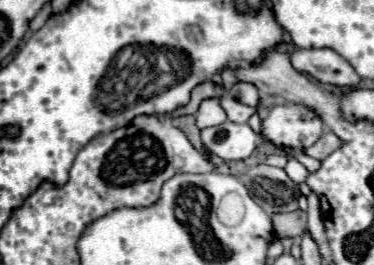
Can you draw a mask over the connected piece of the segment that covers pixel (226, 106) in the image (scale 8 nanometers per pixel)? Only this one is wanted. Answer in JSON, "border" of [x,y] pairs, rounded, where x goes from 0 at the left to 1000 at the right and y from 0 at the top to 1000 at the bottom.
{"border":[[[596,362],[596,370],[591,370],[591,408],[602,415],[602,430],[607,430],[607,445],[612,445],[618,460],[639,460],[639,468],[660,460],[660,453],[682,430],[682,408],[655,400],[655,392],[623,377],[618,362]]]}

